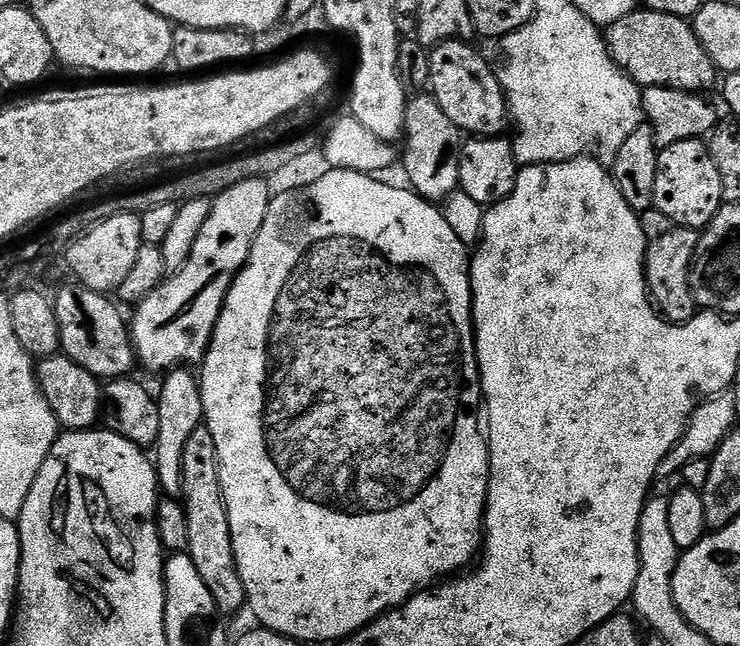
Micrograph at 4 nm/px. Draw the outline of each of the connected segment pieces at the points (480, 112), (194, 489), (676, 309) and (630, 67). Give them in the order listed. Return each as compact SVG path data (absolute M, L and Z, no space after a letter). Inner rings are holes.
M447 40L431 49L430 85L431 95L450 118L454 126L472 138L500 136L504 127L509 127L508 102L504 98L504 87L497 73L492 72L484 56L466 40Z
M206 426L194 430L194 434L190 434L190 439L186 442L186 450L182 453L182 478L186 530L190 530L190 546L187 554L190 558L194 558L194 566L198 566L198 575L206 581L214 602L218 602L221 616L231 618L235 612L245 611L248 599L246 590L242 586L242 578L236 569L230 518L220 489L218 446L214 446L214 434L210 434Z
M655 206L639 213L642 234L646 238L646 254L642 265L642 280L659 315L669 324L690 324L697 319L696 299L690 290L690 270L700 241L697 229L687 228L674 218L666 218Z
M637 10L607 25L608 53L614 62L641 89L673 88L683 92L707 93L707 88L717 87L716 63L698 42L691 23L683 16Z

